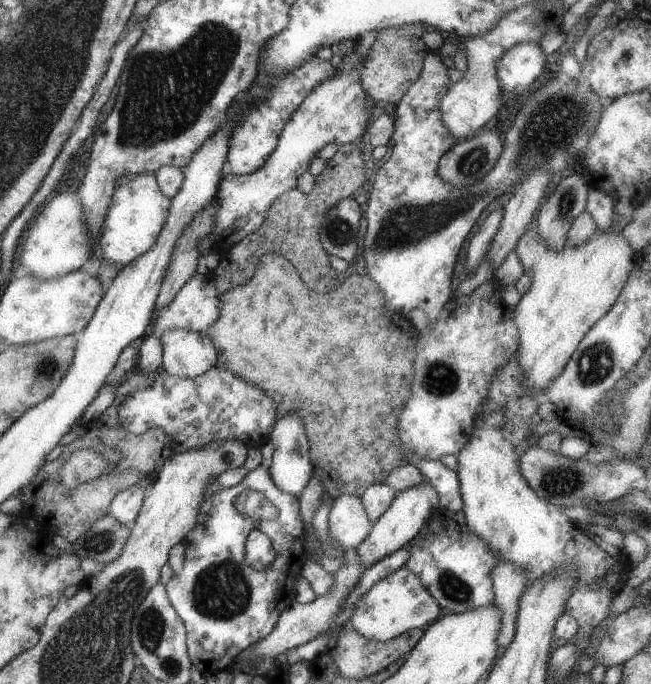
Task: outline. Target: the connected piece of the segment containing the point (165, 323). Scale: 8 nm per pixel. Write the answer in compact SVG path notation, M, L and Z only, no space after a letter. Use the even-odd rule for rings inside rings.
M196 273L174 297L167 307L158 309L154 316L154 328L157 334L162 334L170 329L182 329L206 334L211 324L220 316L220 301L218 298L216 281L211 274Z

